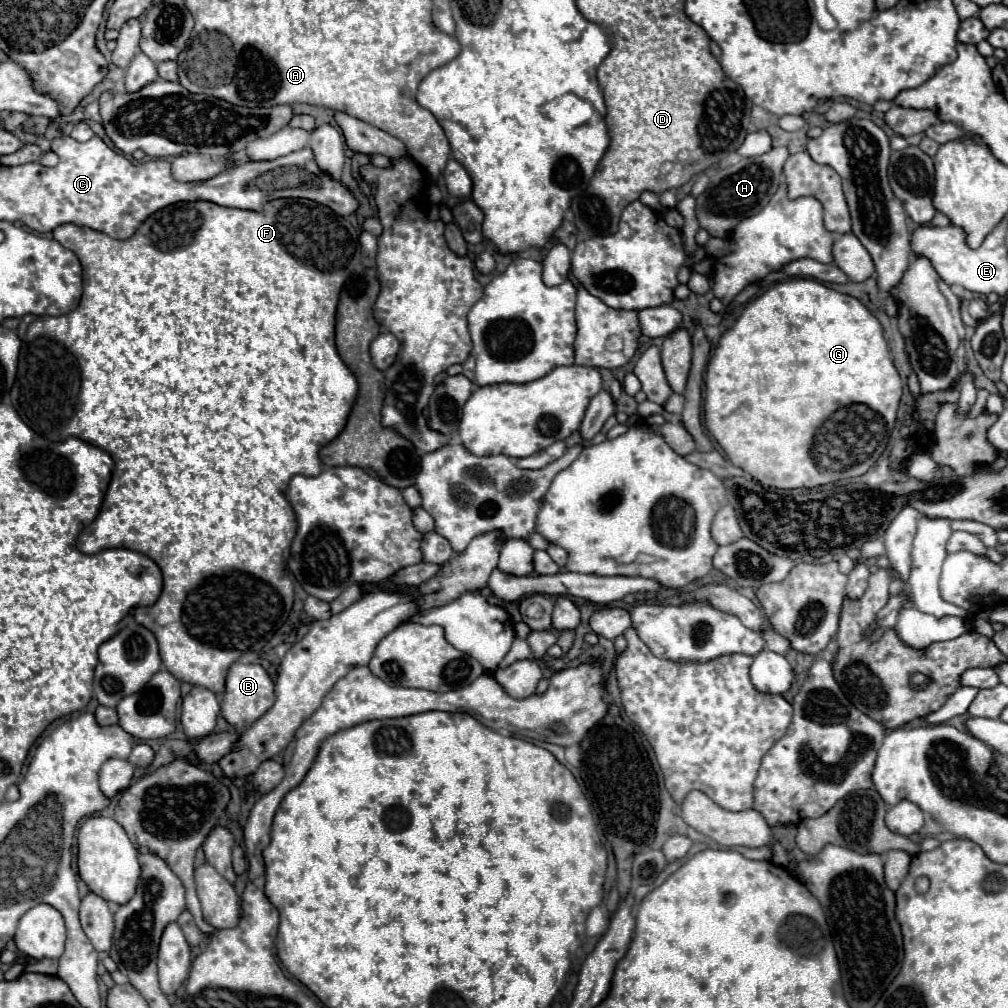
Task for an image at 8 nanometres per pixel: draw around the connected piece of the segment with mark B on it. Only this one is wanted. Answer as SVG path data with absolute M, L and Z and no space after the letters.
M232 664L226 676L226 688L222 694L220 714L222 718L234 728L242 730L244 726L254 724L270 706L274 704L274 682L270 680L268 672L260 664Z

